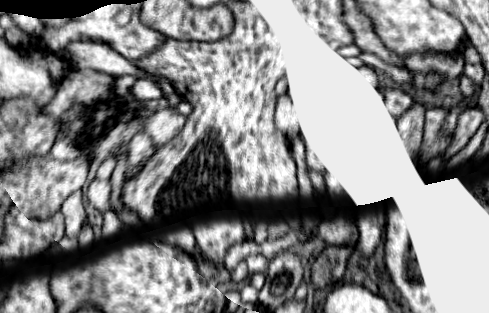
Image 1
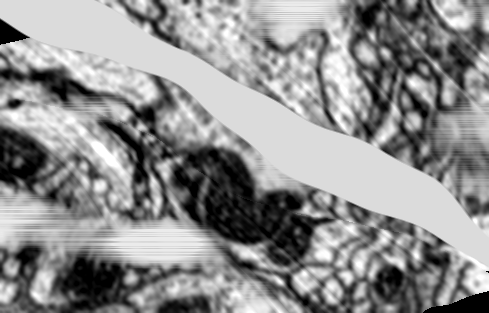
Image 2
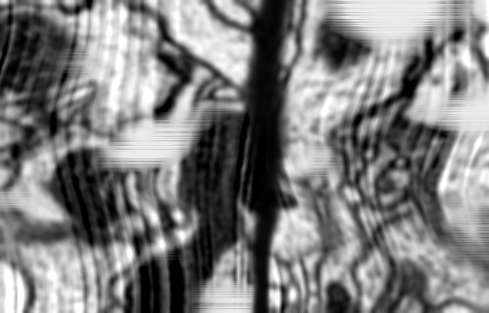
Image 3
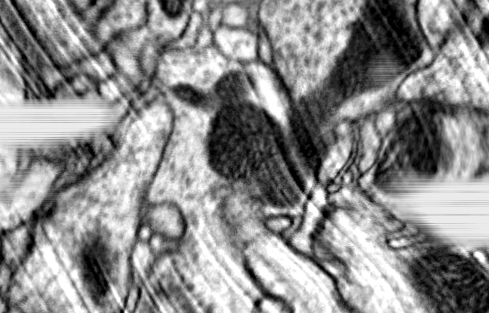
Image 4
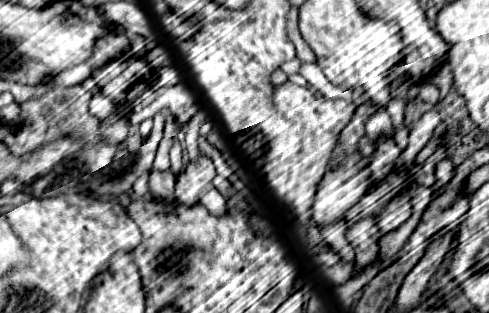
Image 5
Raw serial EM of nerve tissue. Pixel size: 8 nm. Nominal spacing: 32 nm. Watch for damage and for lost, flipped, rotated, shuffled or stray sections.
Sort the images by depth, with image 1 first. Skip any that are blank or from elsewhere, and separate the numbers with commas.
1, 5, 2, 4, 3

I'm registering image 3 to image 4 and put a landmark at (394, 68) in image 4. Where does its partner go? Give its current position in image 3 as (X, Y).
(148, 273)

